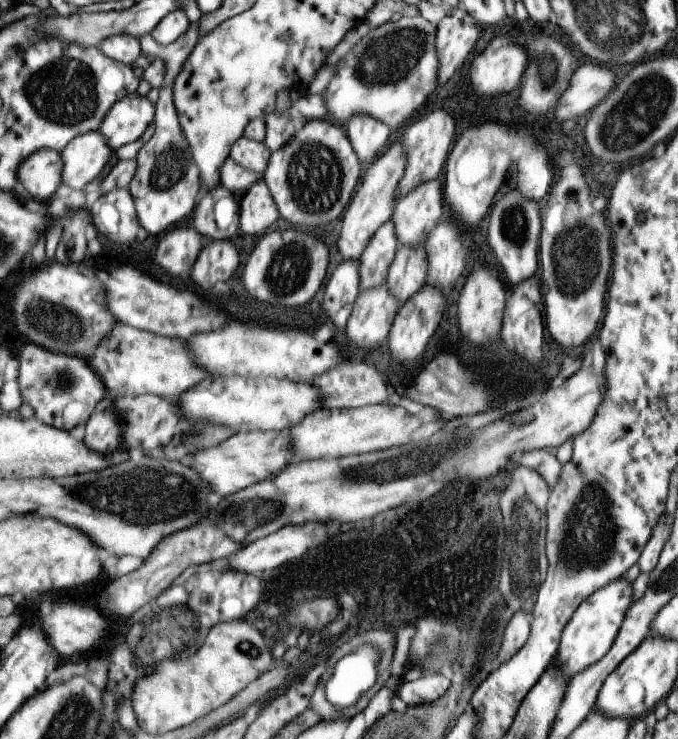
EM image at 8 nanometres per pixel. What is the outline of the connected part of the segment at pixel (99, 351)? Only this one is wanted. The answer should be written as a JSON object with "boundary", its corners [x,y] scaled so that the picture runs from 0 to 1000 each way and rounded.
{"boundary":[[[173,437],[165,444],[165,449],[155,456],[139,471],[136,480],[128,486],[128,493],[136,502],[149,513],[161,537],[202,536],[202,535],[232,535],[236,537],[258,539],[270,533],[274,528],[283,526],[308,507],[302,499],[291,495],[291,491],[280,480],[280,474],[274,472],[274,463],[267,459],[246,457],[226,452],[212,447],[205,447],[190,440]]]}

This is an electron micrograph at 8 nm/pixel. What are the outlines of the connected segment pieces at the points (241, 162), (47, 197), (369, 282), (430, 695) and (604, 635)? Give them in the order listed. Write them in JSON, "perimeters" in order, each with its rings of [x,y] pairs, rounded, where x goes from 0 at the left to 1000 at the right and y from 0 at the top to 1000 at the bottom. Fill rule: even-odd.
{"perimeters":[[[[358,183],[339,198],[336,204],[336,211],[347,222],[378,237],[389,234],[397,210],[395,200],[386,192],[364,189]]],[[[58,202],[29,219],[22,240],[49,268],[72,276],[91,248],[90,234],[90,210],[75,202]]],[[[569,298],[547,318],[528,349],[529,394],[569,379],[569,368],[588,332],[578,298]]],[[[614,909],[587,926],[584,942],[600,955],[614,955],[643,949],[664,930],[664,920],[650,911]]],[[[917,781],[897,788],[861,809],[827,854],[817,903],[822,903],[839,920],[869,897],[879,897],[904,871],[907,859],[914,851],[923,825],[931,816],[932,792]]]]}

